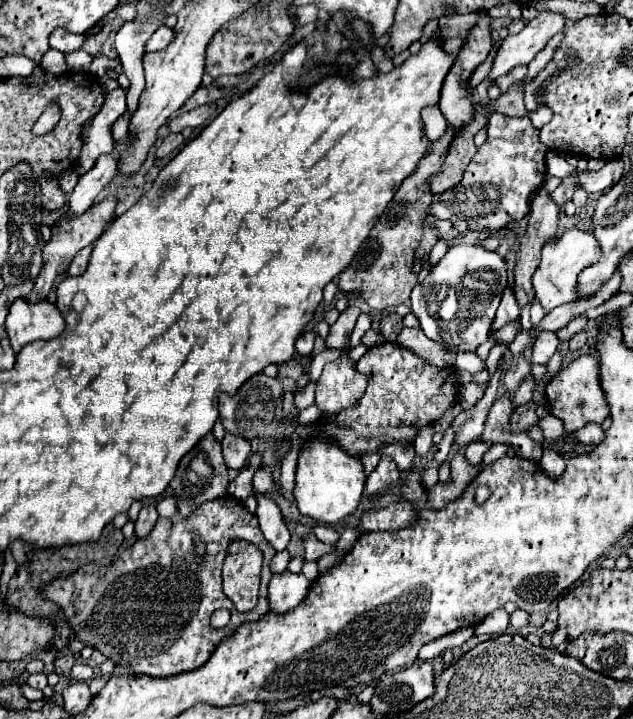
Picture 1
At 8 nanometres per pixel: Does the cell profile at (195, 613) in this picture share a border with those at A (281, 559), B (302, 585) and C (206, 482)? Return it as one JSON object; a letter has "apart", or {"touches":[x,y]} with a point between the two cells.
{"A":{"touches":[269,564]},"B":{"touches":[267,592]},"C":{"touches":[198,507]}}

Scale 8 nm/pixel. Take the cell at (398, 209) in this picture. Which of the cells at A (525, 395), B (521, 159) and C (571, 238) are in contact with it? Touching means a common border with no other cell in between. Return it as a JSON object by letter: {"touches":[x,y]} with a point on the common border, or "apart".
{"A":"apart","B":{"touches":[430,203]},"C":"apart"}

